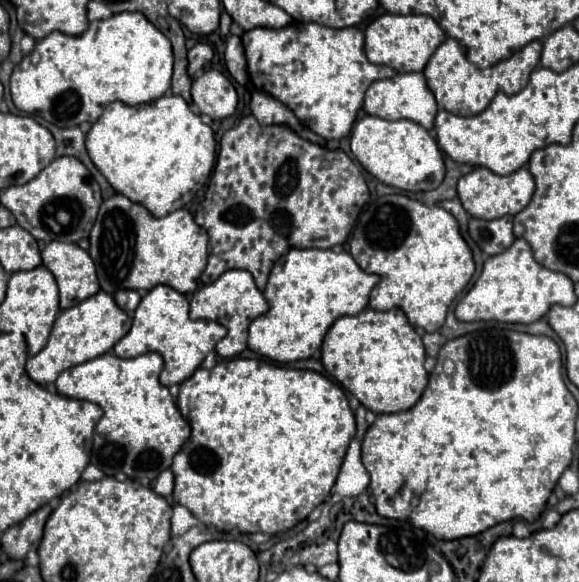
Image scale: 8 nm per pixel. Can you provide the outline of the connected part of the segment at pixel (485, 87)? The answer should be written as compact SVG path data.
M447 38L433 52L423 74L427 78L429 90L435 94L439 108L453 112L457 116L475 116L489 106L489 102L497 92L517 94L527 86L529 74L533 72L533 68L537 68L537 62L541 58L541 48L543 48L541 42L535 40L535 42L529 42L525 48L521 48L519 52L515 52L513 56L499 60L489 68L477 68L465 58L465 50L459 46L459 42L453 38Z

